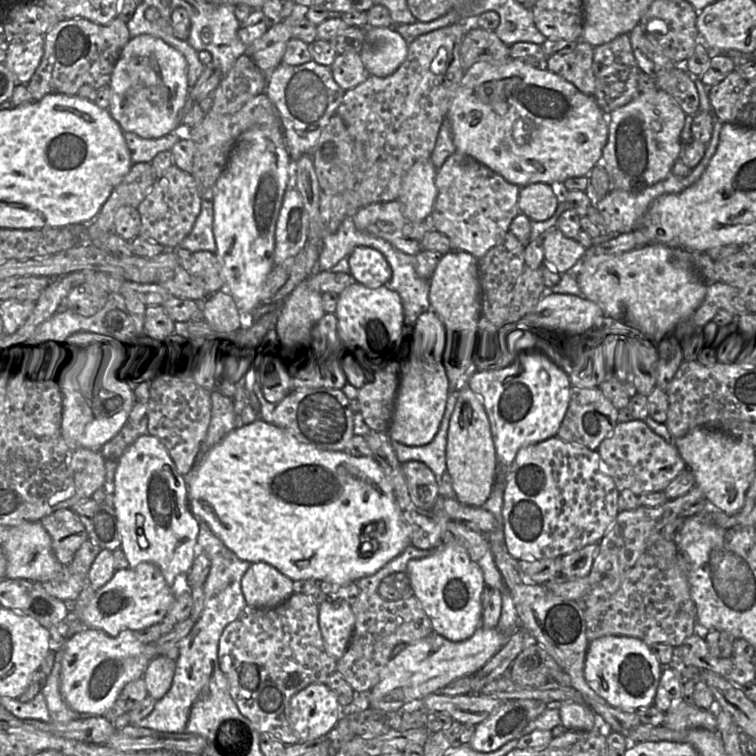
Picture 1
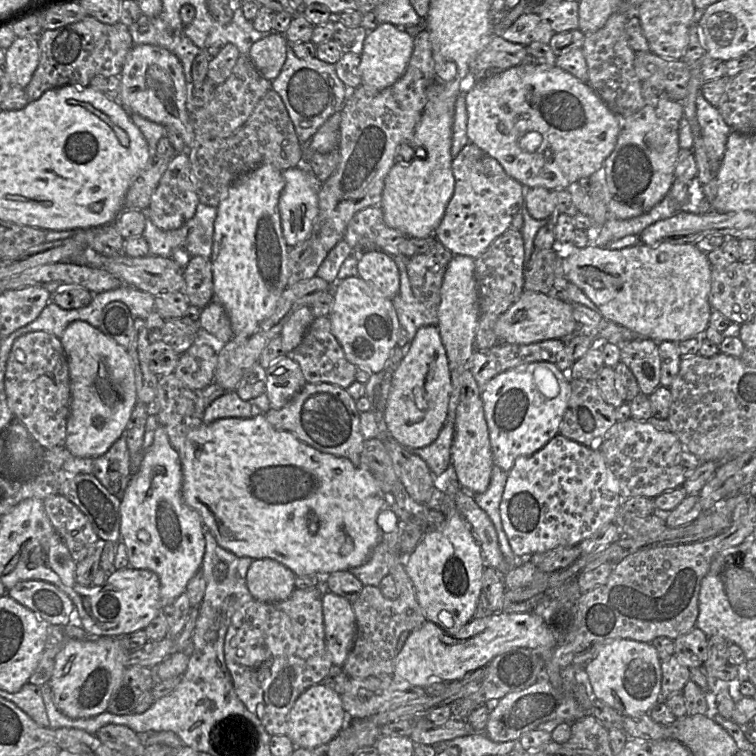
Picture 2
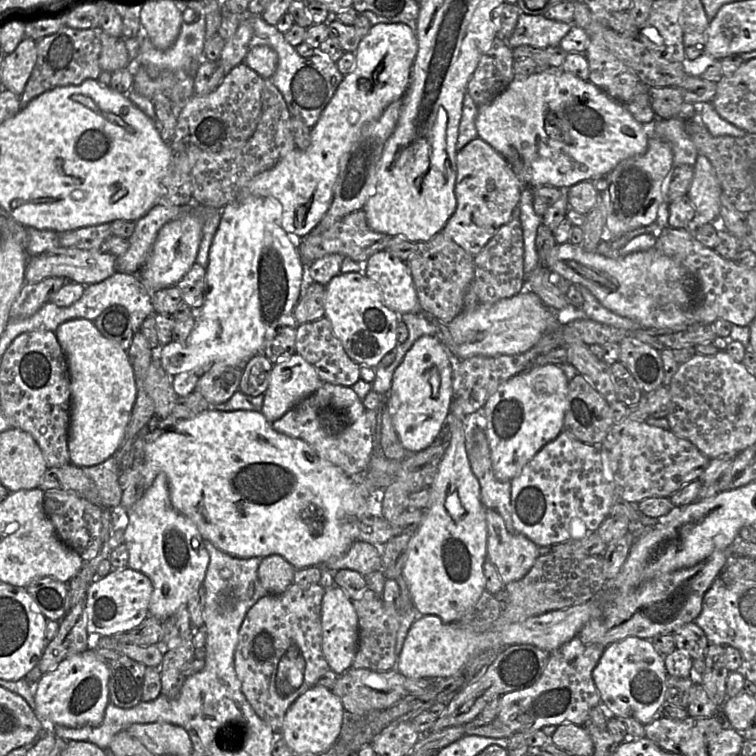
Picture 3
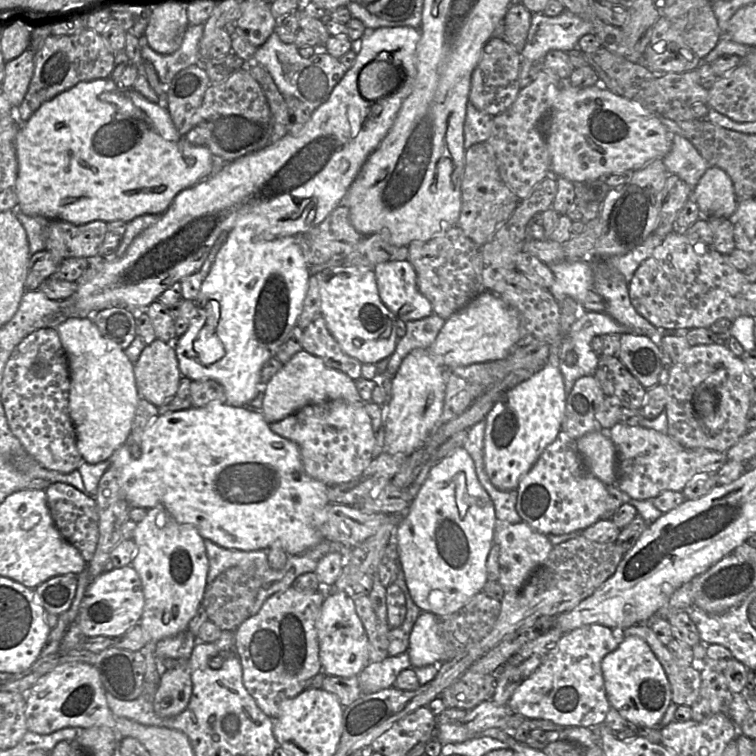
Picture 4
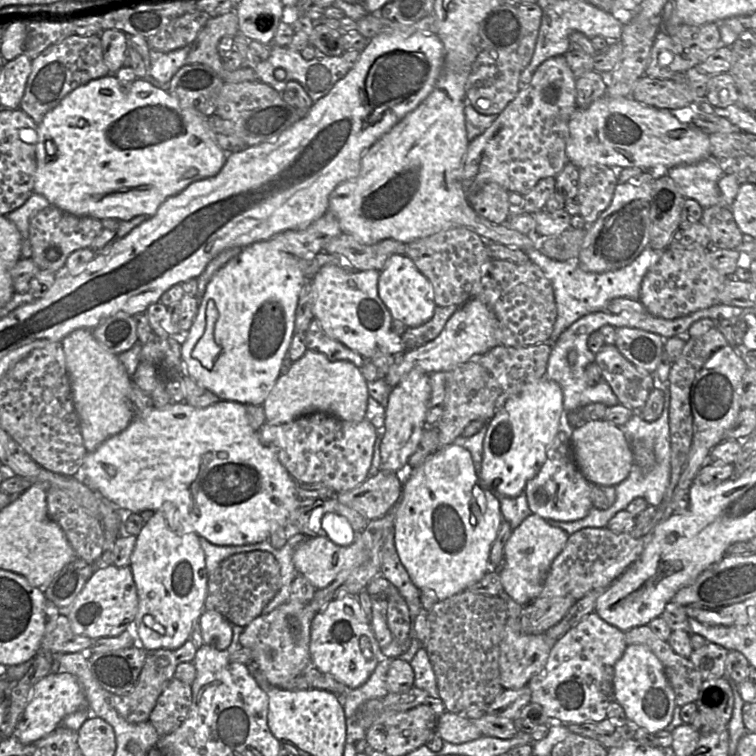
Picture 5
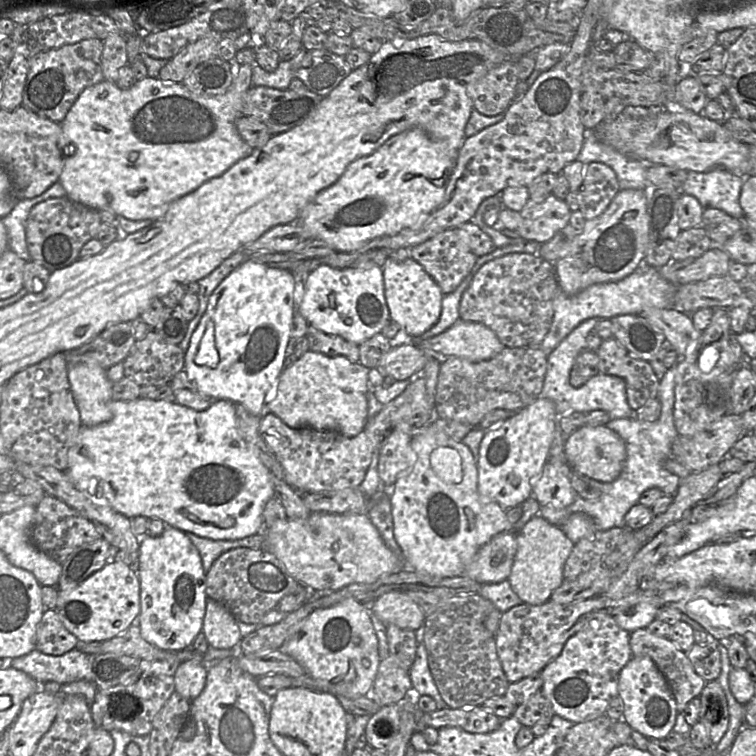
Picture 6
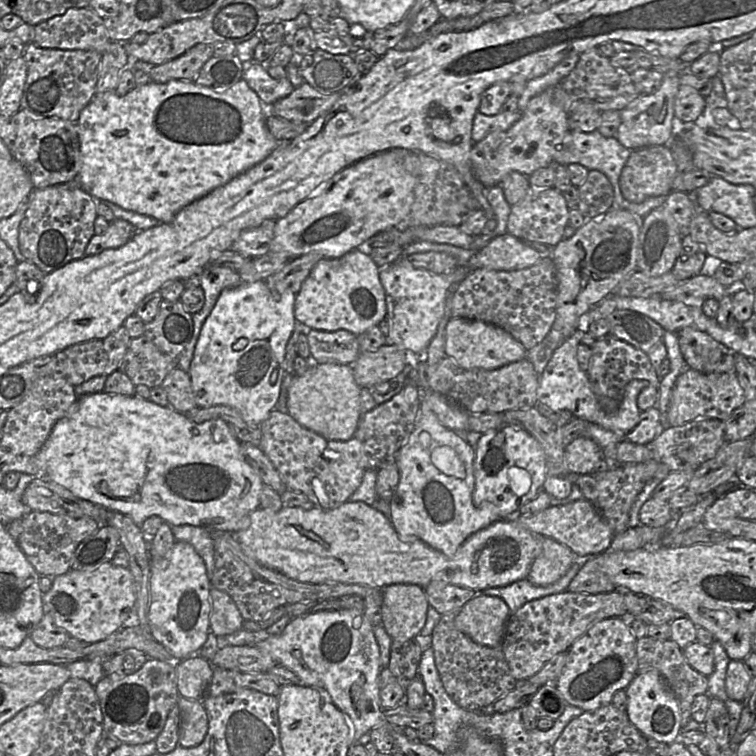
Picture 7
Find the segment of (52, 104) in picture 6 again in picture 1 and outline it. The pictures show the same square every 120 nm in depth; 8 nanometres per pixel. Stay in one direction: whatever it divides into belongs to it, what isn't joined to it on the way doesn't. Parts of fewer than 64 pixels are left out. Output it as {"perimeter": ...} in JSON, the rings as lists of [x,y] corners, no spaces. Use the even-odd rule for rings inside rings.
{"perimeter":[[[84,18],[60,20],[43,36],[43,56],[26,84],[34,101],[53,93],[77,95],[83,85],[90,85],[96,90],[108,85],[120,53],[131,39],[127,24],[118,18],[106,25]]]}

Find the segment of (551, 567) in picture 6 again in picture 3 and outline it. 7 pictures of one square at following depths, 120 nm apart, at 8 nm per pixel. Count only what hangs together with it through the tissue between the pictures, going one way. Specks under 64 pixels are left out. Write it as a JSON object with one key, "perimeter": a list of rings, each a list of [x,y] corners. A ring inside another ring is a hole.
{"perimeter":[[[486,509],[487,522],[487,559],[494,564],[504,585],[523,578],[541,554],[541,548],[520,533],[507,531],[501,515]]]}

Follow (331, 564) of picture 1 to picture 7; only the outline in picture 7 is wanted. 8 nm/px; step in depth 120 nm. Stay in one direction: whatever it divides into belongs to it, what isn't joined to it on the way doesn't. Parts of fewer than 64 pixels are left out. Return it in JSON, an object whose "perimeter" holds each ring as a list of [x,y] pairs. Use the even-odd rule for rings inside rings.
{"perimeter":[[[104,391],[78,397],[75,407],[71,412],[59,420],[53,427],[48,439],[36,457],[38,476],[53,481],[79,499],[87,500],[103,507],[105,510],[117,512],[130,517],[137,526],[150,516],[159,516],[169,525],[191,525],[207,530],[222,530],[237,532],[249,527],[250,515],[260,505],[260,493],[263,482],[260,476],[244,458],[240,442],[233,435],[225,421],[212,419],[202,423],[191,421],[185,414],[177,412],[171,407],[162,407],[150,400],[144,400],[137,396],[124,396],[108,394]]]}

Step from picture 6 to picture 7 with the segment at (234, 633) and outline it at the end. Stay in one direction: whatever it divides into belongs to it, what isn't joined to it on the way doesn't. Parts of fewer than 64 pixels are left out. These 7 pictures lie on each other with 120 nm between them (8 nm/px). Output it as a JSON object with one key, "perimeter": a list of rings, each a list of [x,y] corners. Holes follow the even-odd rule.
{"perimeter":[[[211,586],[210,632],[217,637],[224,637],[240,630],[243,622],[234,600],[226,592]]]}

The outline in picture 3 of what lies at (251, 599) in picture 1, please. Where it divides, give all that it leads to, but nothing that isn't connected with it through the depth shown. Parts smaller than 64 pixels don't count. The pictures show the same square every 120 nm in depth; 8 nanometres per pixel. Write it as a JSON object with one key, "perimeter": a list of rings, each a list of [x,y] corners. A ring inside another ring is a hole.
{"perimeter":[[[279,555],[261,559],[258,579],[268,595],[280,595],[293,583],[296,569]]]}

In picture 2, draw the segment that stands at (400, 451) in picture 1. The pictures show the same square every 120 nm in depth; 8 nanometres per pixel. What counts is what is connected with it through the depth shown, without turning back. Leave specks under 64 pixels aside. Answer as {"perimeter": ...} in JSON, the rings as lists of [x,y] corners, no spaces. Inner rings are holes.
{"perimeter":[[[446,421],[436,440],[423,448],[408,449],[418,455],[429,466],[435,477],[441,476],[451,465],[451,446],[455,432],[455,423]]]}

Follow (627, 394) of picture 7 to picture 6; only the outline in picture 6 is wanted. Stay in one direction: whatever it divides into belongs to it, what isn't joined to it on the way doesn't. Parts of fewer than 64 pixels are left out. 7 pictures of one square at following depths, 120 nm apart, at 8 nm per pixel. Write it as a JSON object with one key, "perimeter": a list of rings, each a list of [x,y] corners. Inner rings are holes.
{"perimeter":[[[590,318],[580,323],[548,356],[540,397],[552,400],[558,415],[569,412],[589,413],[594,410],[603,410],[612,419],[635,416],[635,412],[627,402],[625,381],[620,377],[598,373],[579,387],[570,384],[570,372],[574,362],[581,352],[588,349],[587,336],[595,329],[601,319],[604,318]]]}

